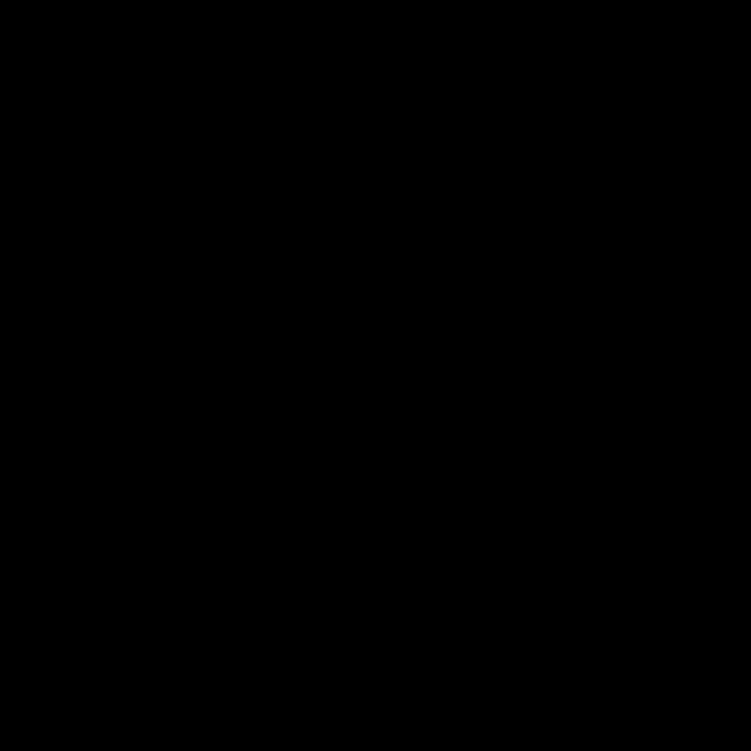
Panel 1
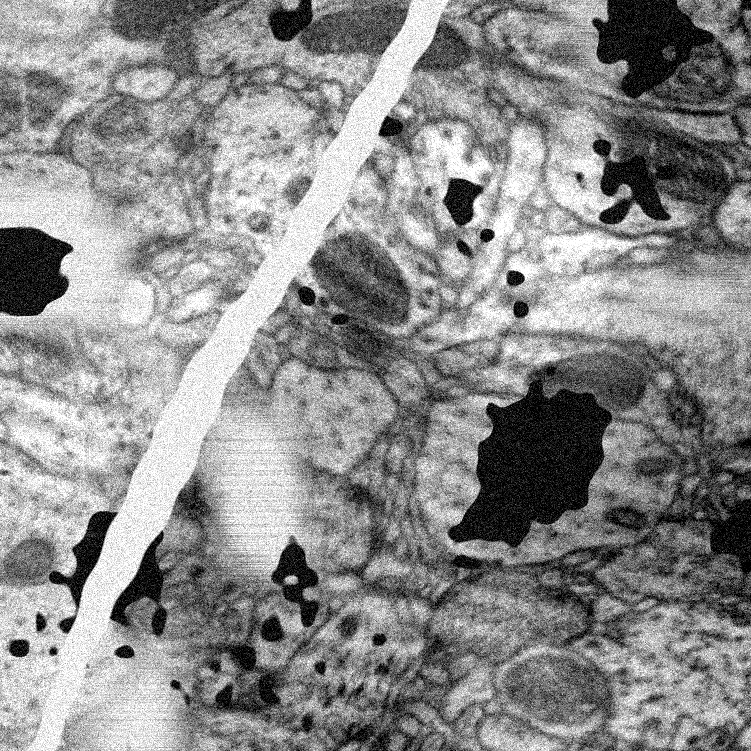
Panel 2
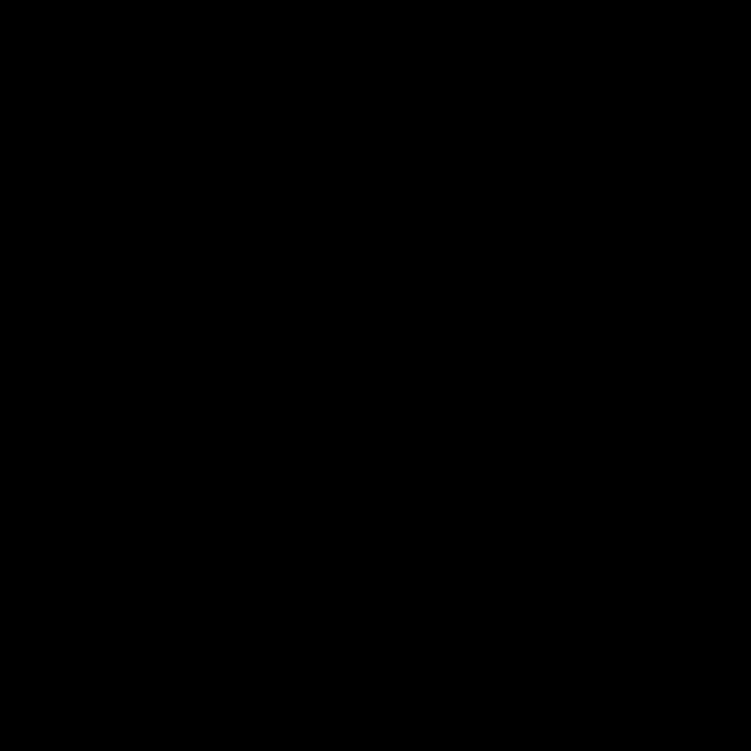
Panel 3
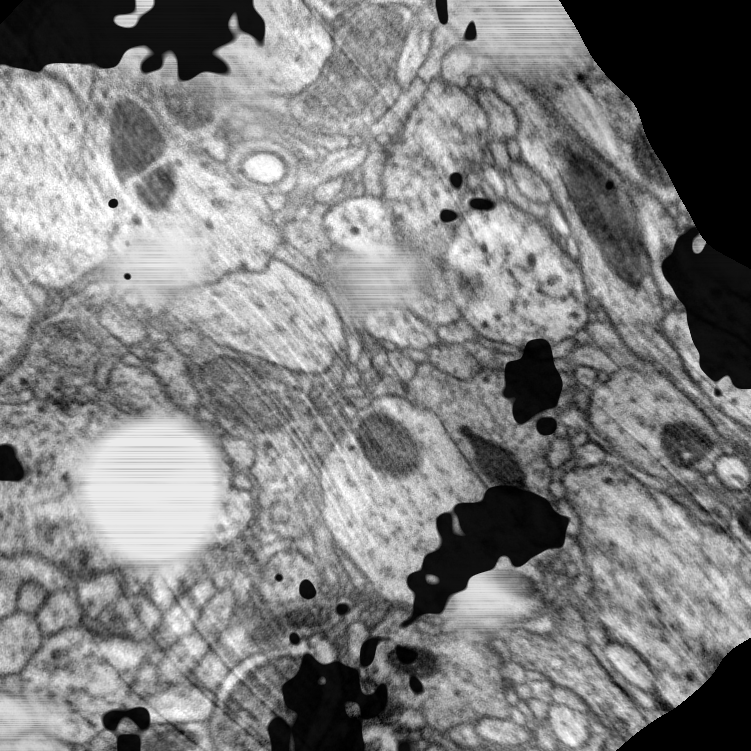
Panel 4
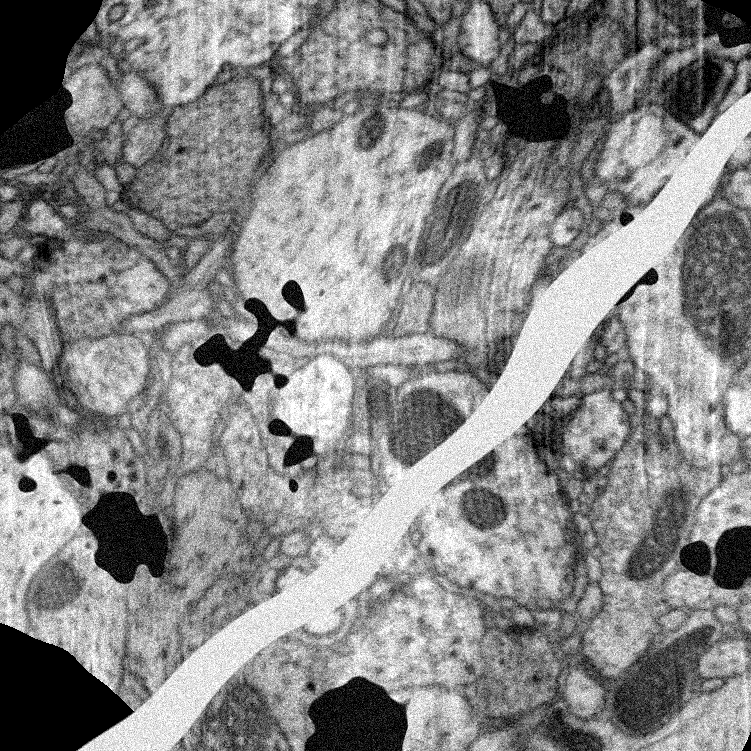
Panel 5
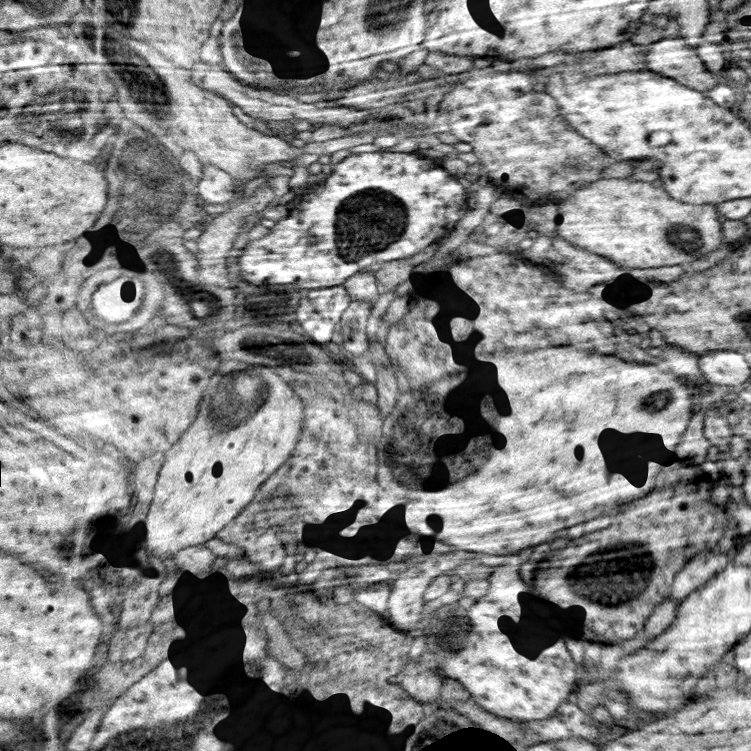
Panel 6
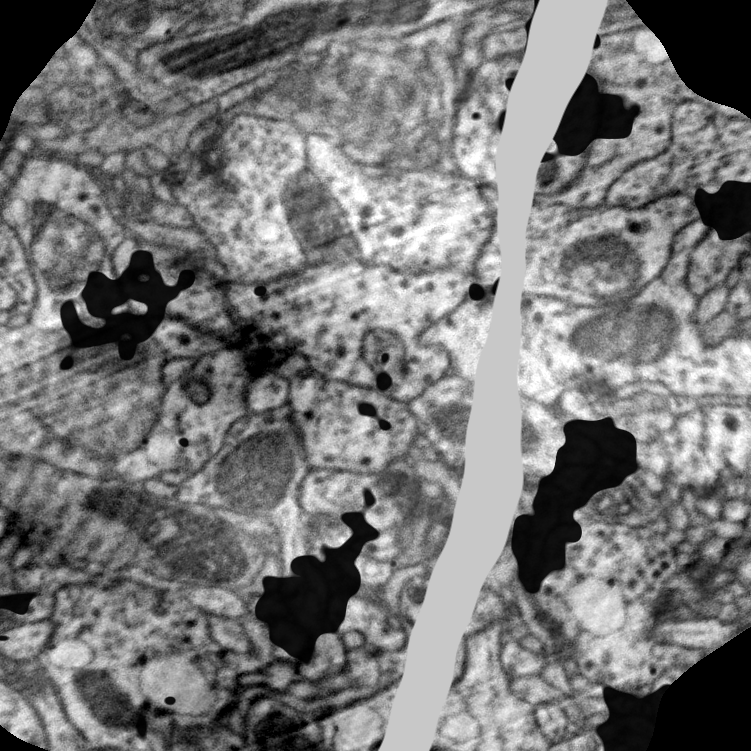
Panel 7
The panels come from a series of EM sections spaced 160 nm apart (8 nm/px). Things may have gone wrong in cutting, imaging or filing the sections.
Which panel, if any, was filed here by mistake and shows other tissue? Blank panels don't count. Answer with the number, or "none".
7

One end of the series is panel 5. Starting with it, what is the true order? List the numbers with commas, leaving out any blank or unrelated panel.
5, 2, 4, 6

